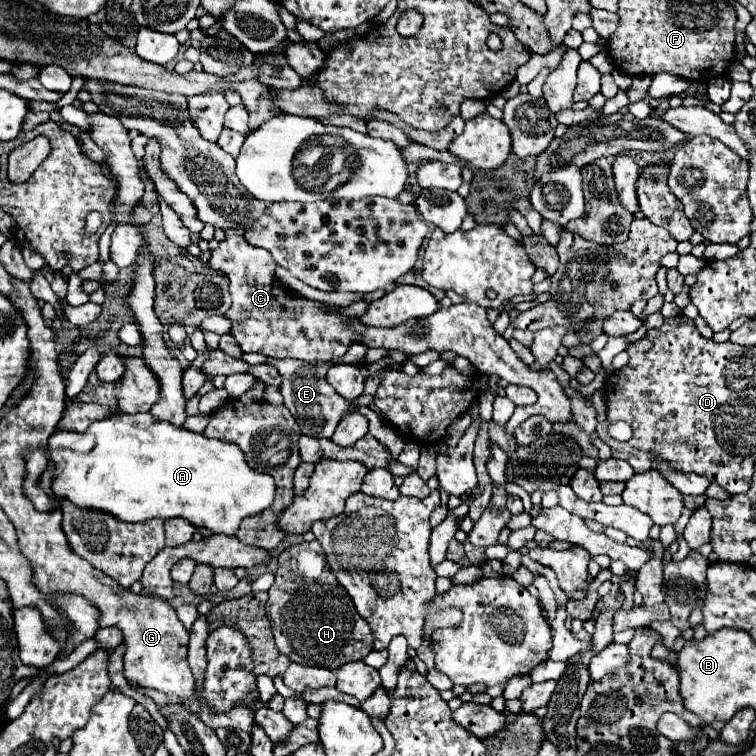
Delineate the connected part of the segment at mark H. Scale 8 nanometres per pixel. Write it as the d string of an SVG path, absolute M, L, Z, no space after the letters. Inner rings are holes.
M304 541L300 545L288 547L278 555L278 569L276 569L276 581L270 587L270 599L266 603L266 613L272 623L274 641L280 653L288 655L294 663L308 665L308 667L326 667L326 669L338 669L344 663L360 661L364 659L374 647L374 633L370 631L368 623L360 617L356 611L352 599L348 597L346 589L336 581L332 575L324 551L318 541Z

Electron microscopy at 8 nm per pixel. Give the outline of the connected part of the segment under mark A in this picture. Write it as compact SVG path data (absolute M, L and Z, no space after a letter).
M114 413L110 419L92 423L84 433L58 431L50 437L48 451L36 451L26 455L26 491L32 499L34 507L40 511L50 511L50 499L36 485L40 473L46 469L48 461L54 461L54 483L52 491L56 499L72 499L78 507L104 509L114 517L120 517L128 523L148 521L154 517L172 519L182 517L190 521L194 527L206 527L212 533L236 535L240 523L268 509L274 501L276 485L268 473L260 473L246 463L242 449L234 443L226 443L220 439L208 439L202 433L188 431L184 427L176 427L166 421L156 421L150 413Z

